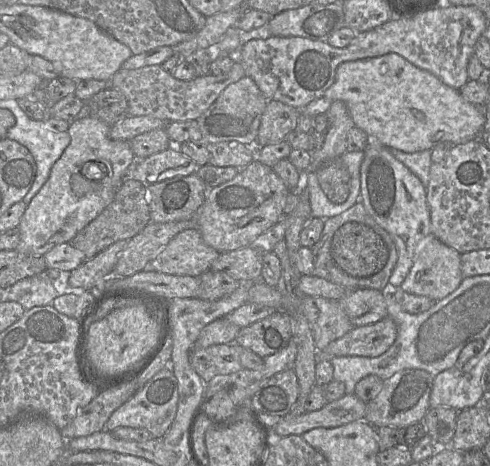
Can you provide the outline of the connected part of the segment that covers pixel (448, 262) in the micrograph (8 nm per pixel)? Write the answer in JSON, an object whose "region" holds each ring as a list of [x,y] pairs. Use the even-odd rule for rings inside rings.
{"region":[[[432,234],[418,244],[413,264],[400,288],[410,294],[426,296],[439,301],[458,288],[463,280],[460,253],[438,240]]]}

